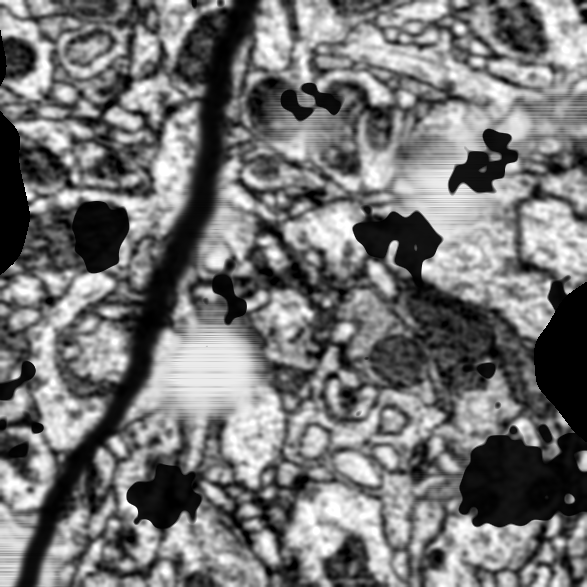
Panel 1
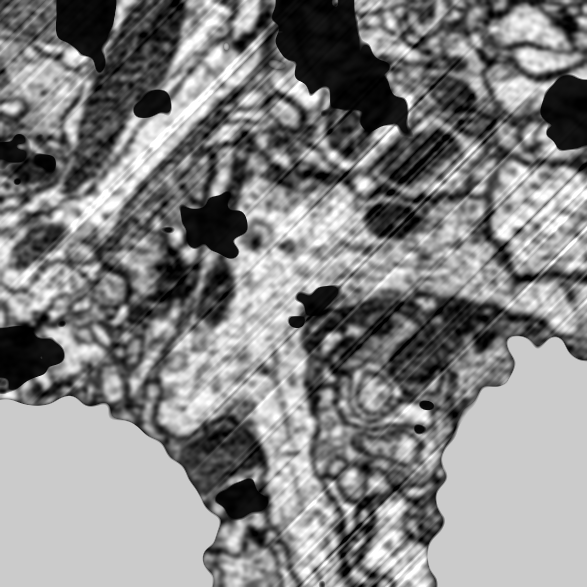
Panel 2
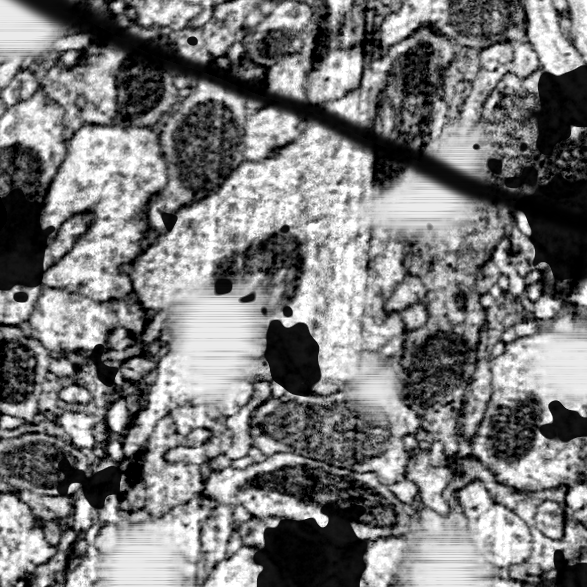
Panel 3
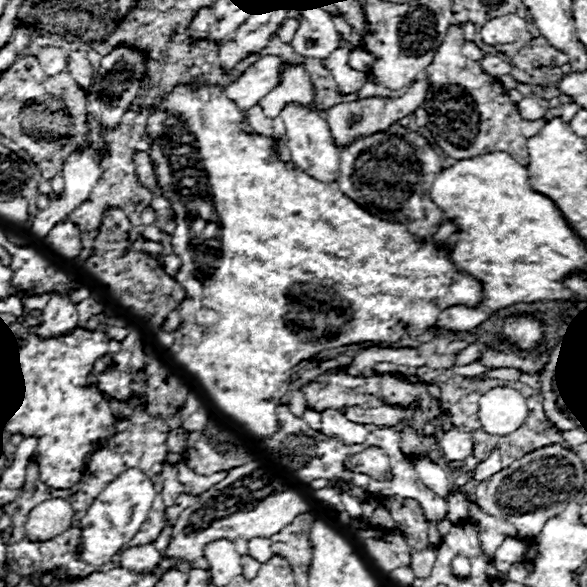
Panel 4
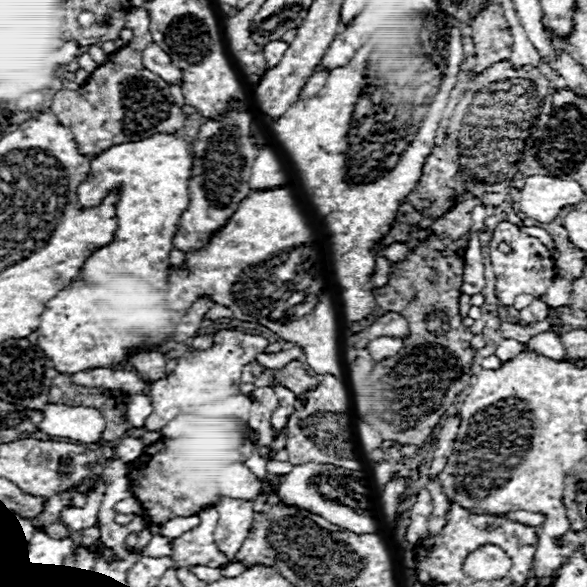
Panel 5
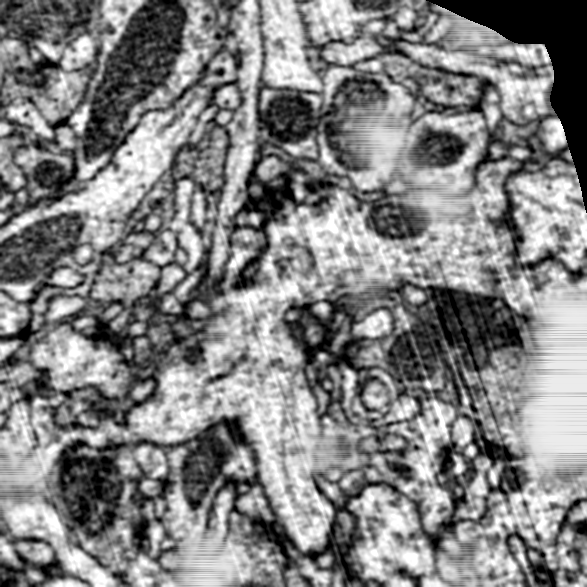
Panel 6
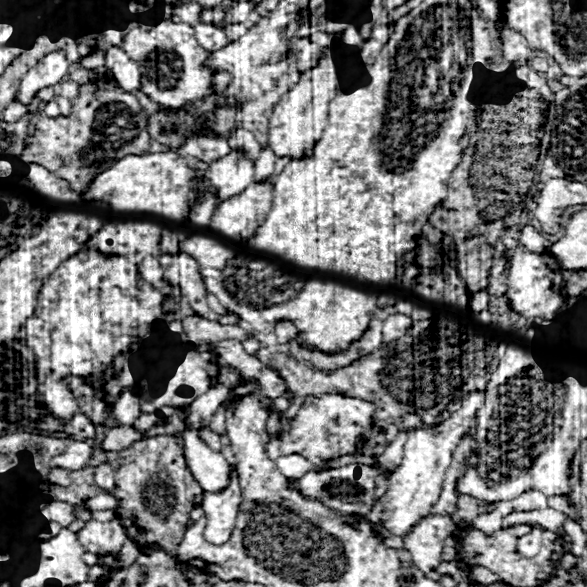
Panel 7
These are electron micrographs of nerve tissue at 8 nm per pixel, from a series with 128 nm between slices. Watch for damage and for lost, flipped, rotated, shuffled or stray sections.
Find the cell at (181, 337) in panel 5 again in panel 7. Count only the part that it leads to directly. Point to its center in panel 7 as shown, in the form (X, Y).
(179, 270)

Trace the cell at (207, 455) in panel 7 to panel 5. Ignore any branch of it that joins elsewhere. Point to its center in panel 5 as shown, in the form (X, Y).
(233, 481)

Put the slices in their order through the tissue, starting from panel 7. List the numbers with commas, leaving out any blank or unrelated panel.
7, 5, 3, 4, 2, 6, 1

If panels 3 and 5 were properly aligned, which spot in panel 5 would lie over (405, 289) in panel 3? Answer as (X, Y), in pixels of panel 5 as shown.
(378, 315)

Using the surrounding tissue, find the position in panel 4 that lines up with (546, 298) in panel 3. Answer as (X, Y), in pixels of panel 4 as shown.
(64, 291)

